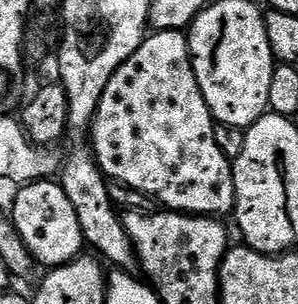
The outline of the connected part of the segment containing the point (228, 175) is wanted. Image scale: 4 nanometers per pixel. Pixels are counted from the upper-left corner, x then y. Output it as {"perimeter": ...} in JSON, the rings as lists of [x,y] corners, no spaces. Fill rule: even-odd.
{"perimeter":[[[154,32],[112,74],[94,115],[92,151],[107,181],[143,192],[172,212],[226,218],[234,211],[234,170],[216,146],[215,123],[196,82],[187,33]]]}

